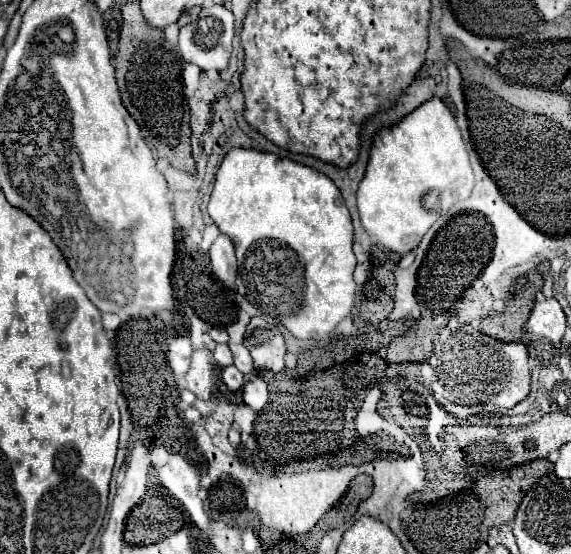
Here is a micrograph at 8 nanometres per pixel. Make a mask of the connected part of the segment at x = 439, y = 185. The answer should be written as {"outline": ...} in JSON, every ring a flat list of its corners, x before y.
{"outline":[[430,98,400,124,380,130,374,138,366,176,358,188,360,220,380,246,408,254,450,206,470,196,472,186,474,174,456,118,440,98]]}

